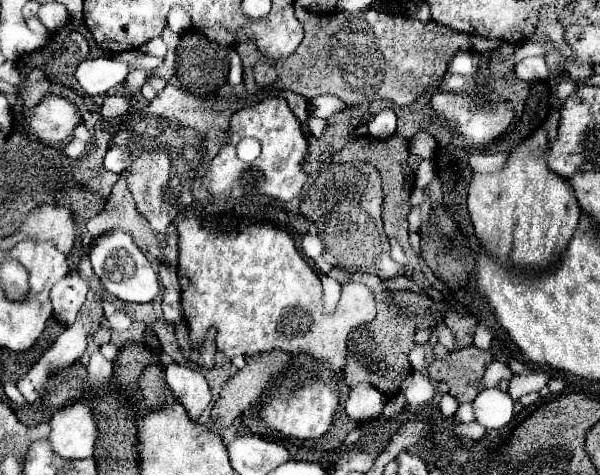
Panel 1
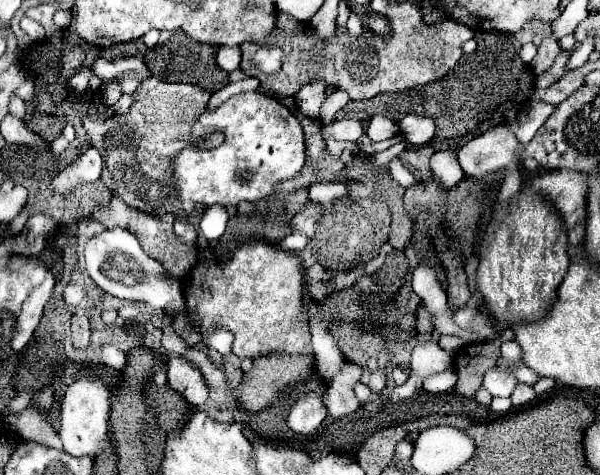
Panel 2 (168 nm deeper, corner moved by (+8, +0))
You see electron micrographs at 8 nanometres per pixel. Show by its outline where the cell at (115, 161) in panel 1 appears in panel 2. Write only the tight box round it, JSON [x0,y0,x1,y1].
[52,147,102,193]

